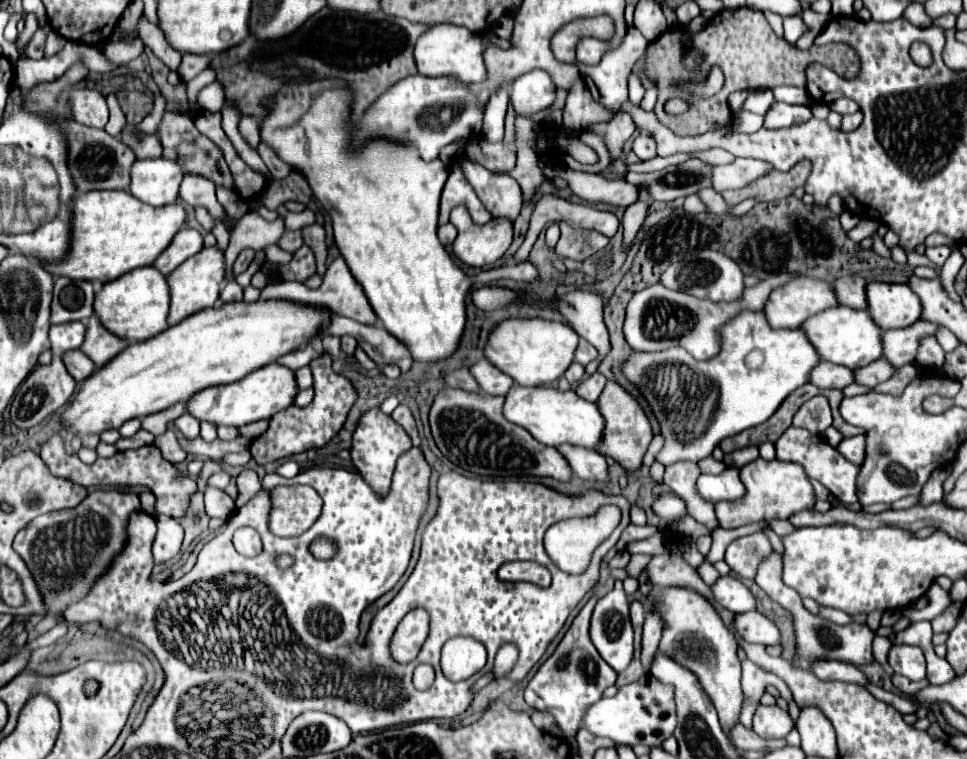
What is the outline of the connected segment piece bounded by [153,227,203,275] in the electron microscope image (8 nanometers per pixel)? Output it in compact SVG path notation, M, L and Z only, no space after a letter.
M183 227L175 237L173 243L157 257L157 263L153 263L155 269L159 269L163 275L169 275L173 269L177 269L183 261L193 257L203 249L203 237L199 231Z

